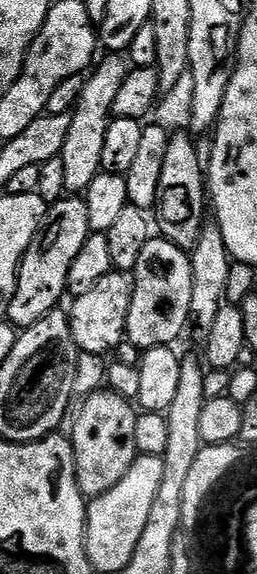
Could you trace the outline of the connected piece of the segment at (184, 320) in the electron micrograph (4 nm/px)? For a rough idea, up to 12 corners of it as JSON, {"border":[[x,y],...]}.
{"border":[[151,237],[131,272],[125,334],[168,347],[190,326],[191,261]]}

